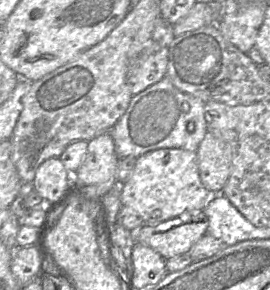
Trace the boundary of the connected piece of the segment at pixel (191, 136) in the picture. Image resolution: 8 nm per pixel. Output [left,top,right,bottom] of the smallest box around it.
[109,76,207,159]

